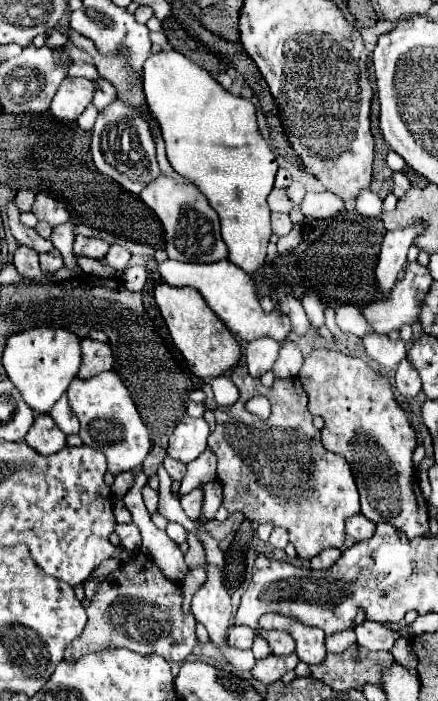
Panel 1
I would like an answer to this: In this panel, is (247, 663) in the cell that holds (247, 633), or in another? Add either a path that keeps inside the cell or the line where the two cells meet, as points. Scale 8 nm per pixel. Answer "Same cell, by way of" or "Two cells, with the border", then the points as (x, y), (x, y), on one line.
Two cells, with the border (225, 644), (228, 644), (233, 648), (240, 648), (241, 650), (251, 649)

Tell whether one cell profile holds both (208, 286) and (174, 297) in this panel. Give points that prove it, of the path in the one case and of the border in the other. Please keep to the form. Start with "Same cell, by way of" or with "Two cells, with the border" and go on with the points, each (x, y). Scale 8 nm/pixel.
Two cells, with the border (163, 281), (171, 286), (188, 286), (199, 291), (205, 302), (211, 307), (211, 310), (225, 323), (225, 326), (231, 332), (234, 332), (234, 335)

